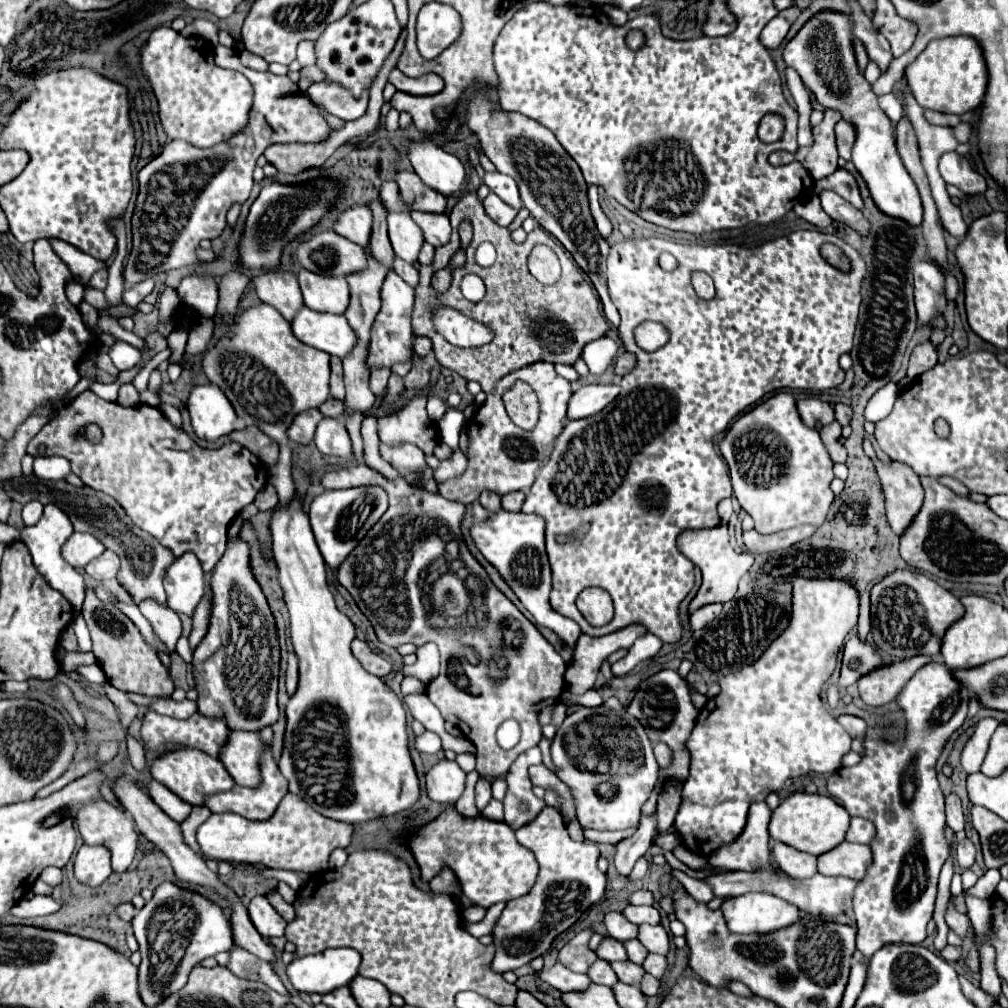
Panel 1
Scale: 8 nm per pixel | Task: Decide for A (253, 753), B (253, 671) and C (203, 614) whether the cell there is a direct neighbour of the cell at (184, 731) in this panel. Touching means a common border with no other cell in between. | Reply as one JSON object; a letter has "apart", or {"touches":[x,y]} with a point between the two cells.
{"A":{"touches":[223,744]},"B":{"touches":[214,718]},"C":"apart"}

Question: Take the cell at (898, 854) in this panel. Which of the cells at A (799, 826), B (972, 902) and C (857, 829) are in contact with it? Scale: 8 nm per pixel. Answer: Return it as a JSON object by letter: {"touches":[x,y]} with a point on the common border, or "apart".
{"A":{"touches":[839,803]},"B":"apart","C":{"touches":[872,826]}}

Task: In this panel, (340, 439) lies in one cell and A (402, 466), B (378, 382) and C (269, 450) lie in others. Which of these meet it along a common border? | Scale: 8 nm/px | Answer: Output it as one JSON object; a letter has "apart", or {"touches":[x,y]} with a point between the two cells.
{"A":"apart","B":"apart","C":"apart"}

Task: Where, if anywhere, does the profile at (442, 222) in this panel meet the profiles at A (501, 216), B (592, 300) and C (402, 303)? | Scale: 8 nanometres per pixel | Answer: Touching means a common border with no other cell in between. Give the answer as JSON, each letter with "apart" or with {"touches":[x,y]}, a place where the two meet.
{"A":"apart","B":{"touches":[450,233]},"C":"apart"}

